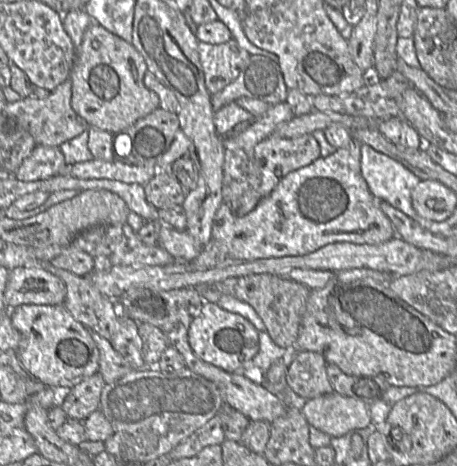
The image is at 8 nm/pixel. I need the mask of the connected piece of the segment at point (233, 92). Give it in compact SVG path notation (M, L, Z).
M251 55L237 79L221 91L211 95L211 104L214 112L231 102L236 102L241 97L256 98L274 105L285 102L288 91L289 89L284 82L283 74L277 62L262 55Z

